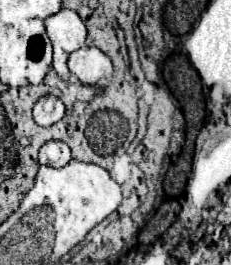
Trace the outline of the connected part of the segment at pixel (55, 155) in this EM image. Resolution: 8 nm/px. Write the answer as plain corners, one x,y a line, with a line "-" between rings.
56,140
44,144
44,146
40,148
40,154
38,154
40,164
52,166
52,168
62,168
62,166
66,166
66,164
70,162
70,158
72,158
72,154
70,154
68,144
56,142

